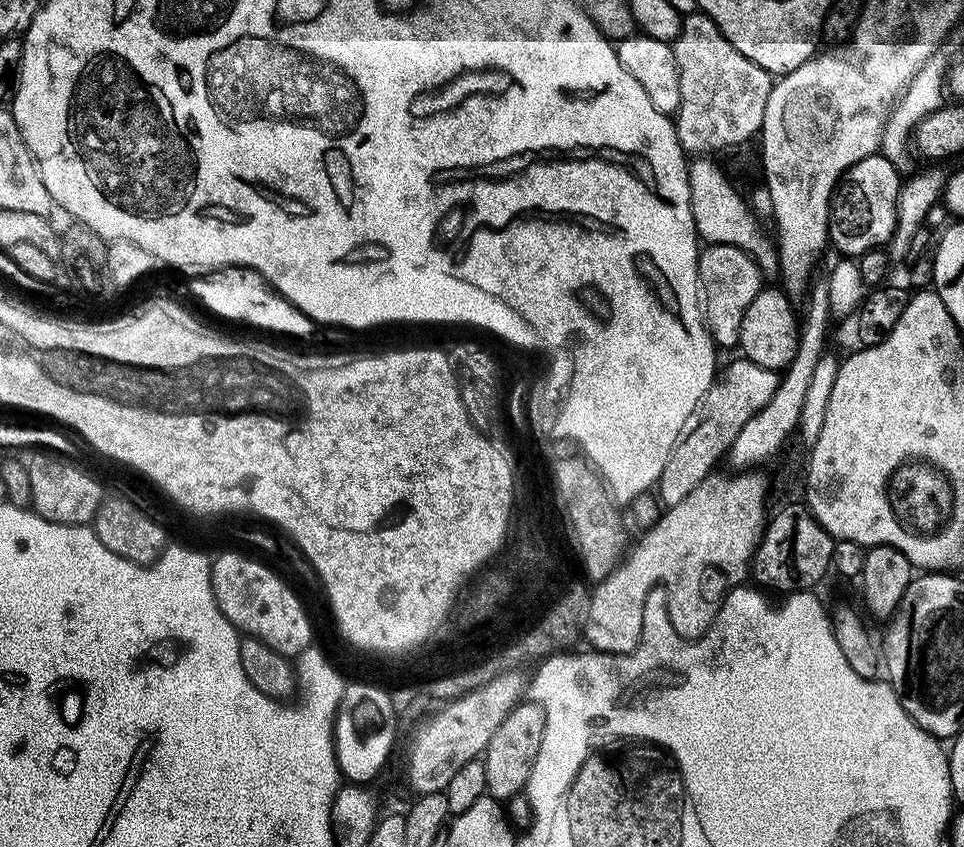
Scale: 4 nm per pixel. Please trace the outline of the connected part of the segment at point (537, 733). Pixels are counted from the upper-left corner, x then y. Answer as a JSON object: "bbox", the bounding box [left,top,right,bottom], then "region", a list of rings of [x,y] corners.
{"bbox":[482,698,546,802],"region":[[[531,698],[516,704],[510,714],[506,714],[502,726],[494,730],[494,738],[490,738],[482,753],[487,795],[493,800],[507,802],[528,788],[530,770],[534,766],[534,758],[538,758],[538,746],[542,746],[542,734],[546,734],[546,710]]]}

